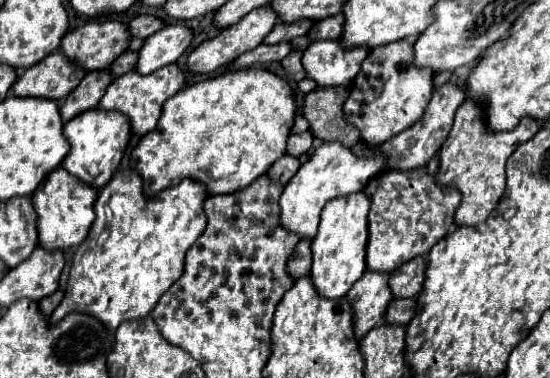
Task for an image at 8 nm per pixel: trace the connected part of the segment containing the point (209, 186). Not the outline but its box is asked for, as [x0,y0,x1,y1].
[129,67,293,197]

